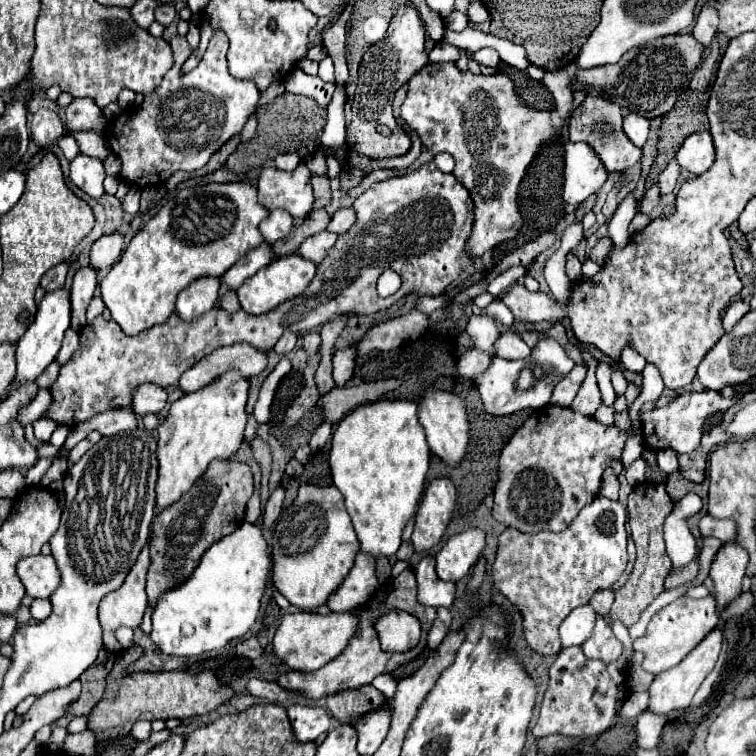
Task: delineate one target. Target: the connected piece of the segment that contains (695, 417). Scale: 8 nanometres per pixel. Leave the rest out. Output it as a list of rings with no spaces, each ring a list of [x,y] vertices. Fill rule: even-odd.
[[[703,390],[703,392],[683,392],[679,398],[675,398],[673,402],[661,406],[661,408],[653,408],[651,412],[645,412],[643,418],[643,436],[645,436],[645,444],[651,446],[653,450],[661,450],[661,448],[673,448],[677,454],[687,454],[693,452],[699,446],[701,434],[703,434],[703,422],[709,414],[721,412],[731,408],[733,404],[739,402],[739,396],[735,398],[723,398],[719,392],[713,390]]]

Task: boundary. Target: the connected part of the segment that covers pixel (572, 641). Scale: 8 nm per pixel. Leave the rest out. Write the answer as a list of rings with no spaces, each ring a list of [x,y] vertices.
[[[579,606],[569,612],[569,616],[561,624],[561,644],[567,646],[581,646],[595,626],[595,610],[591,606]]]

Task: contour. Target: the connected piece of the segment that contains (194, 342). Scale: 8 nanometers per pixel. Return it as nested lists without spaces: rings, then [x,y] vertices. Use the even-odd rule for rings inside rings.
[[[427,162],[421,168],[417,168],[411,174],[405,176],[395,176],[385,182],[373,184],[369,190],[365,190],[353,204],[357,212],[355,224],[337,238],[335,248],[329,250],[325,256],[323,264],[317,266],[317,274],[307,286],[307,290],[277,308],[269,310],[267,314],[253,316],[243,310],[239,312],[225,312],[221,308],[213,308],[201,318],[193,322],[181,320],[177,314],[173,314],[165,324],[153,326],[151,330],[145,330],[143,334],[137,336],[125,336],[123,330],[119,328],[117,322],[105,320],[103,316],[97,316],[93,322],[85,324],[79,330],[79,348],[73,354],[73,358],[61,366],[57,382],[51,386],[51,398],[53,404],[49,410],[43,414],[43,418],[55,420],[59,426],[77,426],[79,422],[89,420],[91,416],[111,410],[111,408],[131,408],[133,402],[133,390],[143,384],[143,382],[157,382],[159,386],[171,386],[177,384],[179,376],[197,364],[203,356],[211,354],[213,350],[235,344],[235,342],[251,342],[253,346],[267,348],[271,350],[281,336],[281,330],[293,330],[293,332],[305,332],[313,330],[325,322],[329,322],[333,316],[345,314],[345,312],[357,312],[357,314],[375,314],[379,310],[389,308],[397,300],[401,300],[407,294],[425,294],[425,296],[439,296],[449,282],[453,282],[469,264],[471,258],[465,256],[465,240],[469,238],[471,232],[471,222],[473,222],[473,206],[471,206],[471,196],[467,194],[467,188],[453,176],[453,174],[443,174],[435,162]],[[385,268],[391,268],[401,276],[401,288],[389,296],[381,298],[377,294],[377,278],[381,276],[379,270],[383,272]]]

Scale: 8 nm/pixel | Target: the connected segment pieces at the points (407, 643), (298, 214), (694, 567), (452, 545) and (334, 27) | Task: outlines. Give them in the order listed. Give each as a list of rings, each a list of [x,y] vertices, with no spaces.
[[[394,610],[375,620],[375,632],[381,642],[383,652],[407,652],[419,642],[421,626],[411,614],[403,610]]]
[[[305,164],[293,172],[263,168],[259,174],[259,200],[267,210],[283,208],[295,220],[303,220],[313,206],[311,172]]]
[[[691,560],[689,564],[685,564],[685,566],[677,568],[677,570],[671,570],[667,574],[667,578],[665,578],[665,590],[671,590],[671,588],[675,588],[679,584],[685,584],[685,582],[693,580],[697,576],[697,572],[699,572],[699,562],[697,560],[695,562]]]
[[[479,528],[463,530],[451,536],[437,552],[437,576],[445,582],[463,580],[477,564],[485,548],[485,532]]]
[[[349,8],[329,26],[323,30],[323,44],[329,52],[329,56],[335,62],[335,76],[337,76],[337,84],[345,84],[347,82],[347,60],[345,60],[345,22],[349,18]]]

